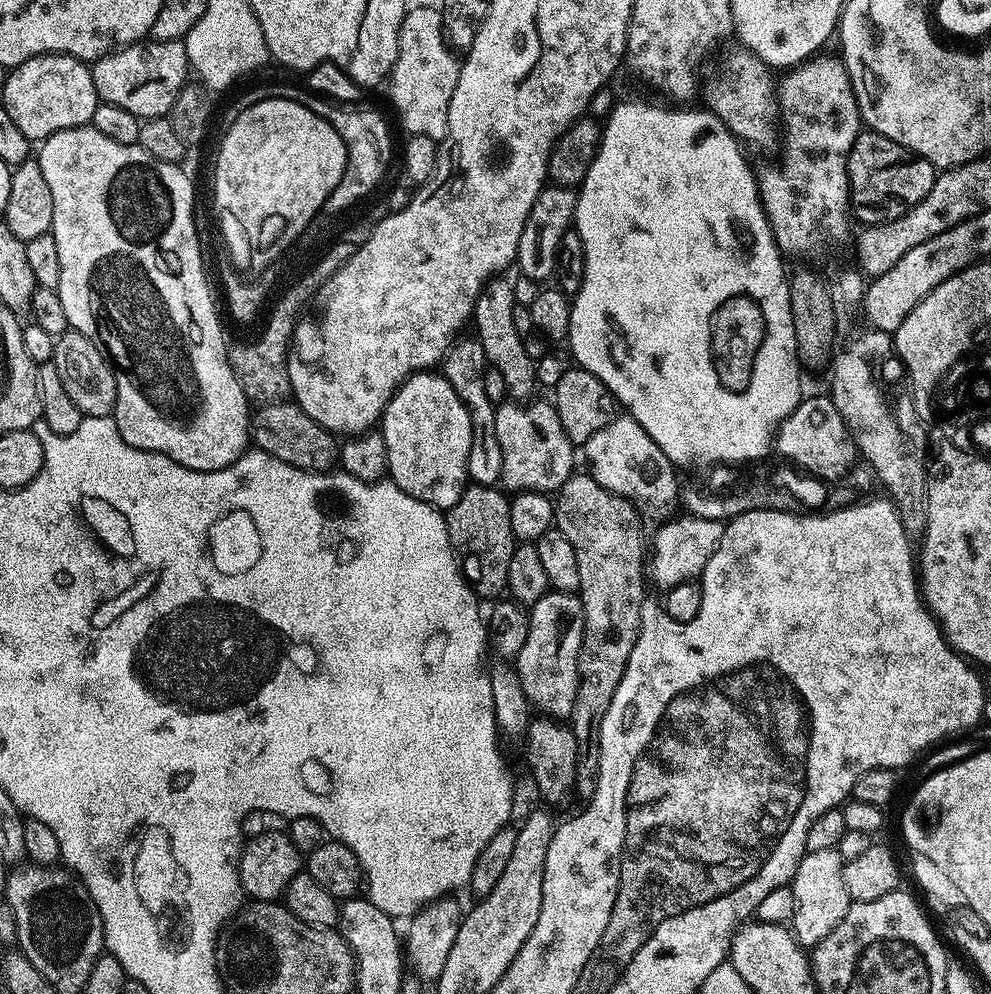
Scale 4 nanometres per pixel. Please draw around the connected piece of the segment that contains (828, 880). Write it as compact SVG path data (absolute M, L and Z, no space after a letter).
M837 849L814 850L805 852L800 865L792 875L792 924L790 931L805 950L815 949L846 918L846 910L853 904L850 894L846 894L846 885L842 882L844 859Z

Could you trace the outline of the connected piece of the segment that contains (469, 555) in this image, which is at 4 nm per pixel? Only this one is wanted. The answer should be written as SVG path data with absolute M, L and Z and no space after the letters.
M469 483L458 502L446 512L451 551L458 557L458 568L464 573L465 581L480 598L496 596L507 589L510 554L514 554L518 543L510 530L509 497L503 494L496 486Z

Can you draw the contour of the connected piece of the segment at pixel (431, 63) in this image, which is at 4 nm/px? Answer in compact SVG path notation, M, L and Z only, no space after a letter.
M409 7L400 24L398 58L392 68L388 92L396 107L396 116L408 136L425 135L443 141L448 132L450 98L458 86L461 61L444 34L444 18L432 8Z

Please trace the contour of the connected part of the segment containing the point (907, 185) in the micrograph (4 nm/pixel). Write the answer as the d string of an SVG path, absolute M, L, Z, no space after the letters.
M862 130L858 134L860 144L854 142L856 152L848 152L848 198L864 226L885 224L918 206L930 194L938 175L928 160L920 159L890 138L880 140L881 137L877 132Z

